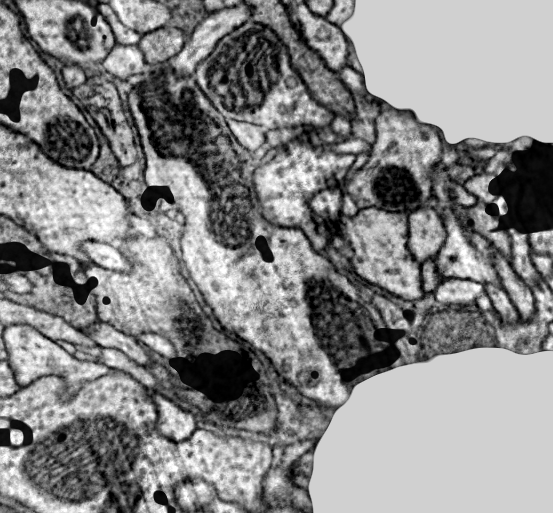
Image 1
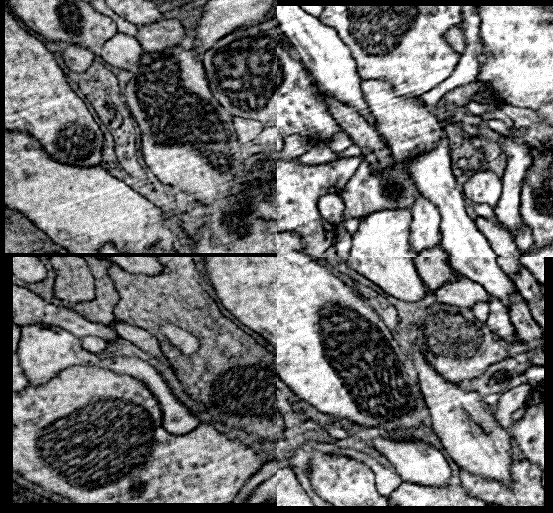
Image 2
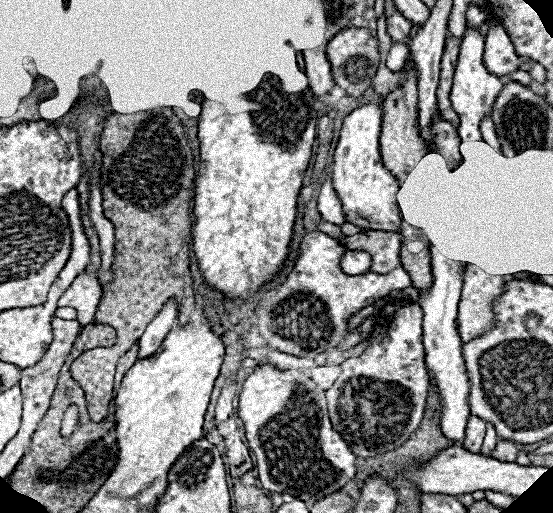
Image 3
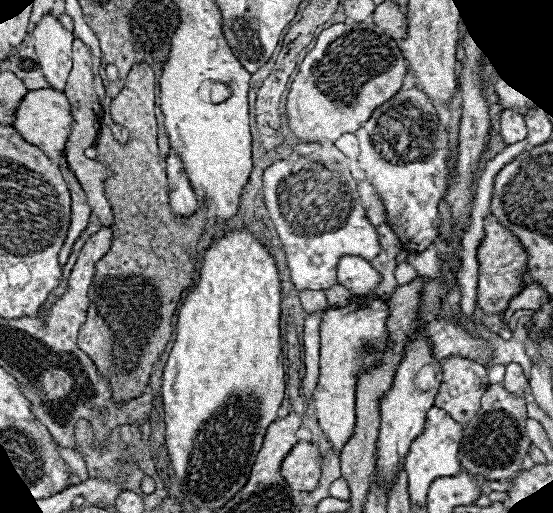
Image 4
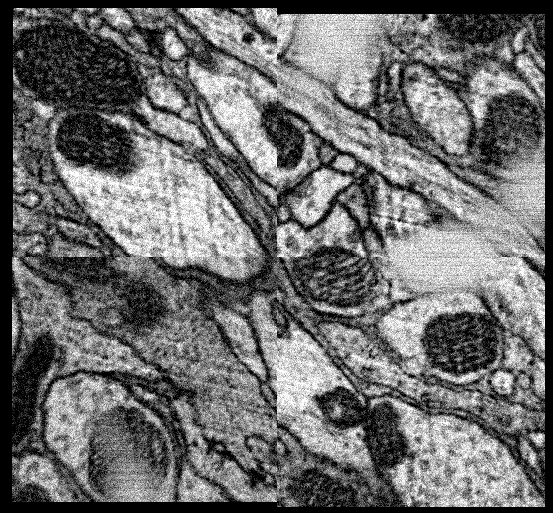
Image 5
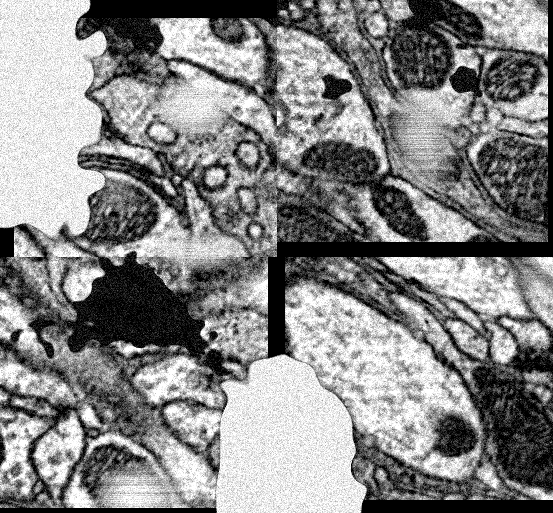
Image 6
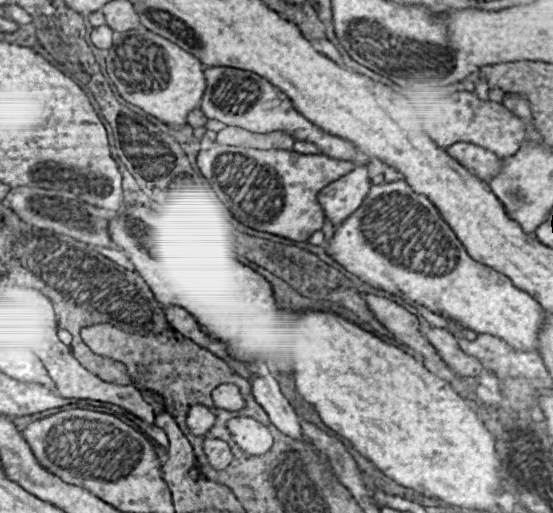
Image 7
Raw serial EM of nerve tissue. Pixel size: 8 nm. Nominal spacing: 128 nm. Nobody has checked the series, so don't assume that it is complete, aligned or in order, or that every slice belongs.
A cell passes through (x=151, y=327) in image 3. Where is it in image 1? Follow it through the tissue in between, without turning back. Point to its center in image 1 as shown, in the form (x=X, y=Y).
(x=108, y=257)

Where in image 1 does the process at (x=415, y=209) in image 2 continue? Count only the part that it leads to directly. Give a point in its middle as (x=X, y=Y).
(x=427, y=233)

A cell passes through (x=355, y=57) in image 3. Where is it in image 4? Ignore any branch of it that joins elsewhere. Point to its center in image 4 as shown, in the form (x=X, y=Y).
(x=300, y=469)

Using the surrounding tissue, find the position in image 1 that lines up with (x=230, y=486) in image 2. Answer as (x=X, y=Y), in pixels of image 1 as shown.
(x=218, y=496)

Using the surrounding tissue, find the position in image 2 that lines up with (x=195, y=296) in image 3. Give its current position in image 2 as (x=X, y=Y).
(x=202, y=271)

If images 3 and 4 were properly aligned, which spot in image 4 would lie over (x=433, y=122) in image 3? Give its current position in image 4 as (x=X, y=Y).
(x=397, y=426)

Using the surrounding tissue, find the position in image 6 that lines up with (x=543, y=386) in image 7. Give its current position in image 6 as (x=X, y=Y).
(x=551, y=373)

